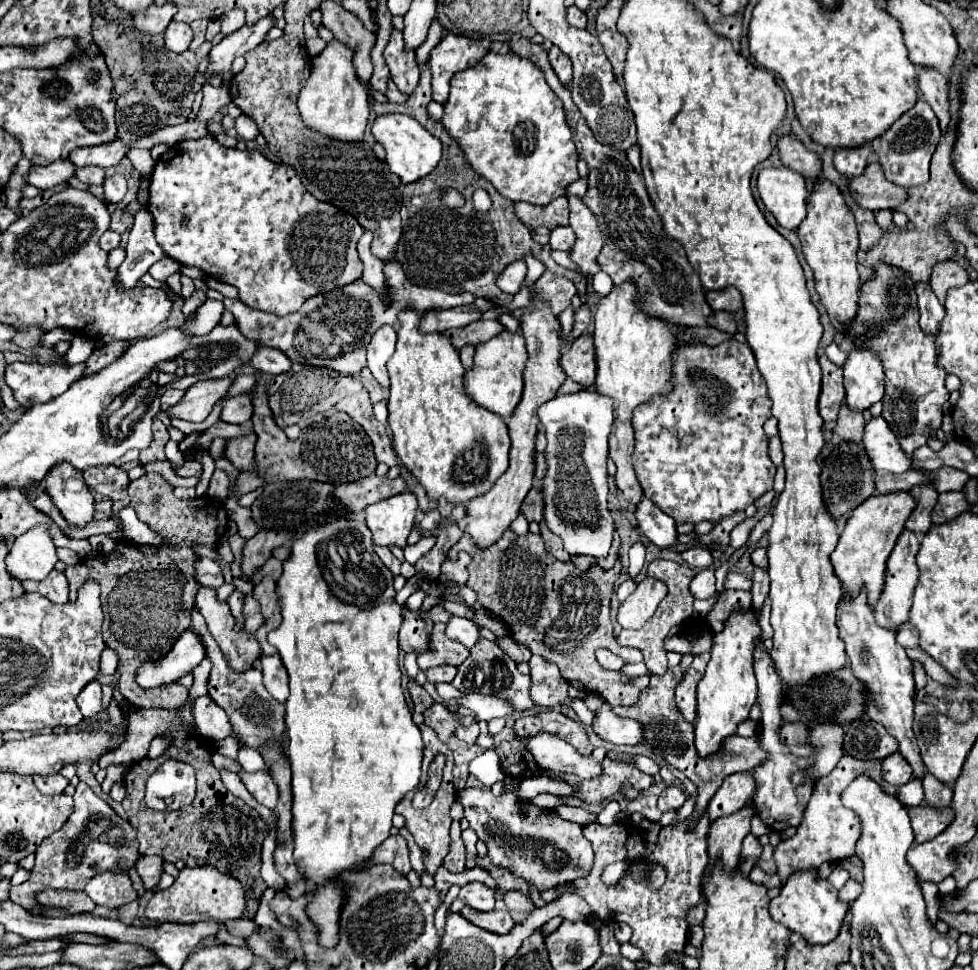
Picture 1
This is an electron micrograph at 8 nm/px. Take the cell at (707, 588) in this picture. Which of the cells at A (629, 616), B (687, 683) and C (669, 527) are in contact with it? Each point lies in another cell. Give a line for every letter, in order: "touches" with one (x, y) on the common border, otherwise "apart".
A: apart
B: apart
C: apart

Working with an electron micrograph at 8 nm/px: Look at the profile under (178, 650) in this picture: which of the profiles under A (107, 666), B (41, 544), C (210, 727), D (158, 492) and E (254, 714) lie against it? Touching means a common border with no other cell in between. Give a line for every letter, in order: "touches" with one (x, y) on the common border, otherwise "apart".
A: apart
B: apart
C: apart
D: touches (156, 660)
E: touches (201, 640)

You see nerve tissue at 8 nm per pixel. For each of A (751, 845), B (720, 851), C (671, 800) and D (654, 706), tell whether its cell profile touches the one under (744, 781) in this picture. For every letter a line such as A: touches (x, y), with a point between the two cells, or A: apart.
A: apart
B: touches (728, 815)
C: apart
D: touches (721, 784)

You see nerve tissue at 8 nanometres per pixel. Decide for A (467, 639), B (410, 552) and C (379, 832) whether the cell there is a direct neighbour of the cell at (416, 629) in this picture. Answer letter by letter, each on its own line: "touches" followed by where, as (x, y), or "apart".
A: apart
B: apart
C: touches (399, 631)

